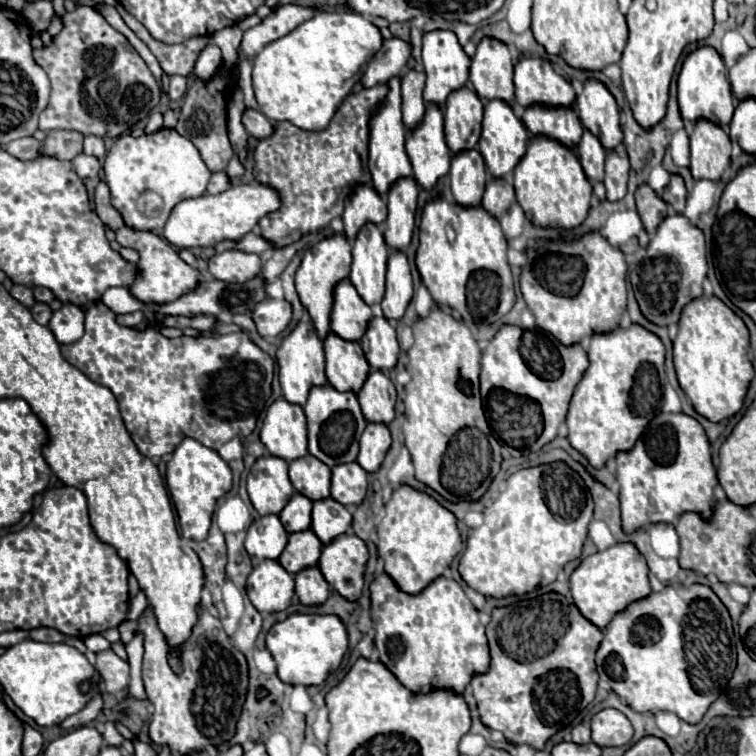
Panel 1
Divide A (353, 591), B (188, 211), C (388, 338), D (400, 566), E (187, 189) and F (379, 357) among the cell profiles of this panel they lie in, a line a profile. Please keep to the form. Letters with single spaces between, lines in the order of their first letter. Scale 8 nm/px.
A
B
C F
D
E

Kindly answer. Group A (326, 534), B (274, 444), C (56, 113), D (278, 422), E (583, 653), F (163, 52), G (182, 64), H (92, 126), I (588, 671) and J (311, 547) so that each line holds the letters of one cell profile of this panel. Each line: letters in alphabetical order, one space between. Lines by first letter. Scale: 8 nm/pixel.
A
B D
C H
E I
F G
J

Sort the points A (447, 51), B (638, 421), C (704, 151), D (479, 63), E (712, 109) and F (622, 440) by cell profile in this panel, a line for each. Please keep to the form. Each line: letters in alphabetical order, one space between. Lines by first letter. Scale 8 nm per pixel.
A
B F
C
D
E

